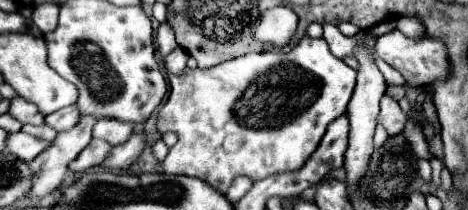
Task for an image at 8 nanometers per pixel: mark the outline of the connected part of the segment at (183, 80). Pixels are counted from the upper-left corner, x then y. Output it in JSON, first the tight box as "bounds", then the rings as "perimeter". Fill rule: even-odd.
{"bounds":[156,36,356,194],"perimeter":[[[304,36],[290,52],[246,54],[206,70],[184,70],[182,74],[168,72],[168,82],[170,96],[158,112],[156,128],[160,134],[174,132],[178,142],[162,162],[162,172],[200,178],[226,194],[236,176],[262,180],[272,174],[300,168],[316,150],[316,144],[320,144],[328,124],[346,114],[356,86],[356,70],[336,58],[324,38]]]}

